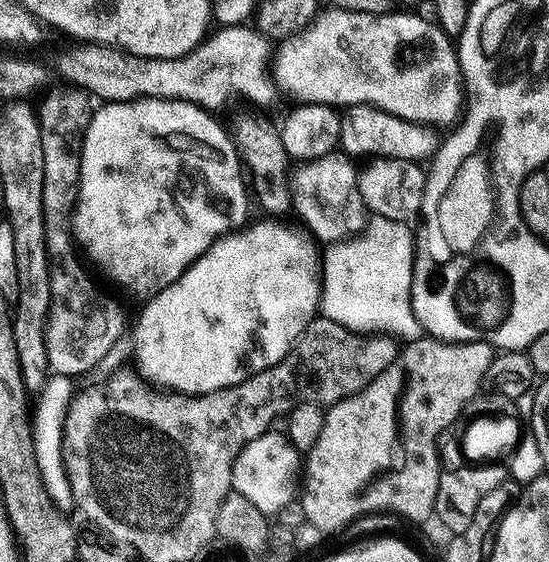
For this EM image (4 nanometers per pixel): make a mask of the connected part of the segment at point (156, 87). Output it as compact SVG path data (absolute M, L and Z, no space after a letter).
M254 26L218 28L219 32L208 34L187 55L176 59L150 59L120 51L118 47L104 47L102 43L84 42L79 49L65 54L59 61L59 71L65 78L76 83L76 88L90 92L103 103L129 103L132 99L180 99L203 108L204 111L219 113L230 99L248 99L263 107L275 99L277 83L273 78L272 40L262 35Z

